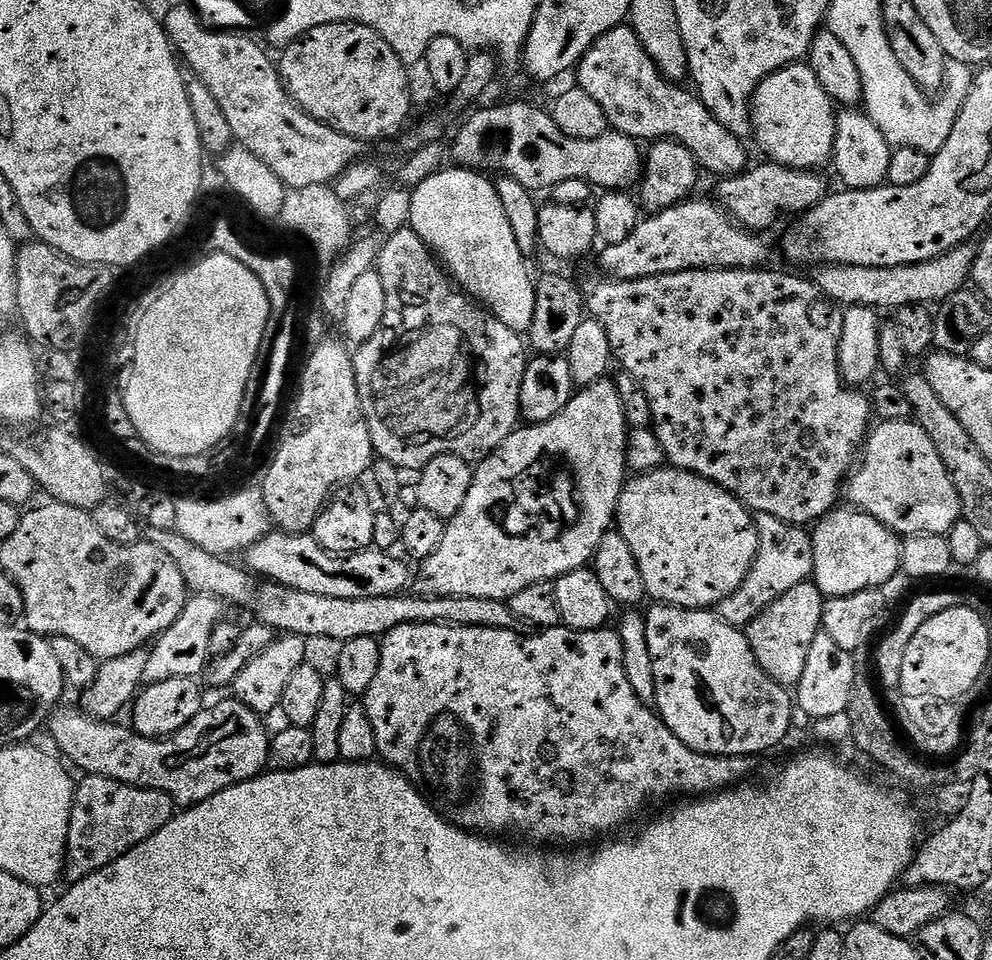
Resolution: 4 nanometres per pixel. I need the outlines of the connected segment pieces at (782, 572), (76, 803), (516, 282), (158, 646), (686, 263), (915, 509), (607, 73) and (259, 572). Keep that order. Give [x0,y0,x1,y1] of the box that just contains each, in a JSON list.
[[716,513,813,627],[66,775,174,882],[410,166,536,334],[143,595,222,683],[599,198,768,280],[846,419,962,538],[574,26,749,178],[243,530,410,598]]

